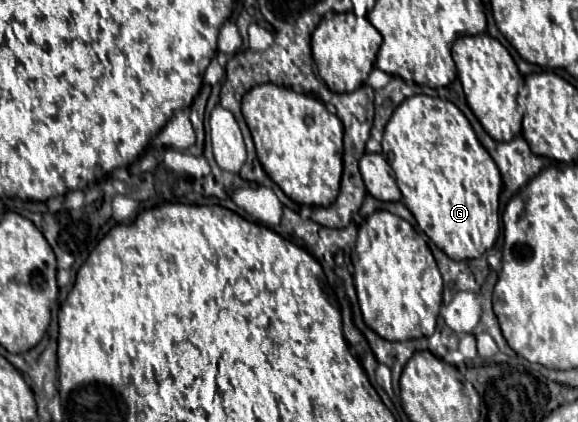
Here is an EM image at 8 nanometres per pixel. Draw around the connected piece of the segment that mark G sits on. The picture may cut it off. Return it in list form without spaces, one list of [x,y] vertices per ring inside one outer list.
[[[425,94],[403,100],[389,118],[381,144],[383,156],[397,176],[397,186],[403,194],[405,206],[437,248],[453,260],[479,258],[493,248],[499,234],[501,176],[489,152],[479,144],[469,120],[455,104]]]

